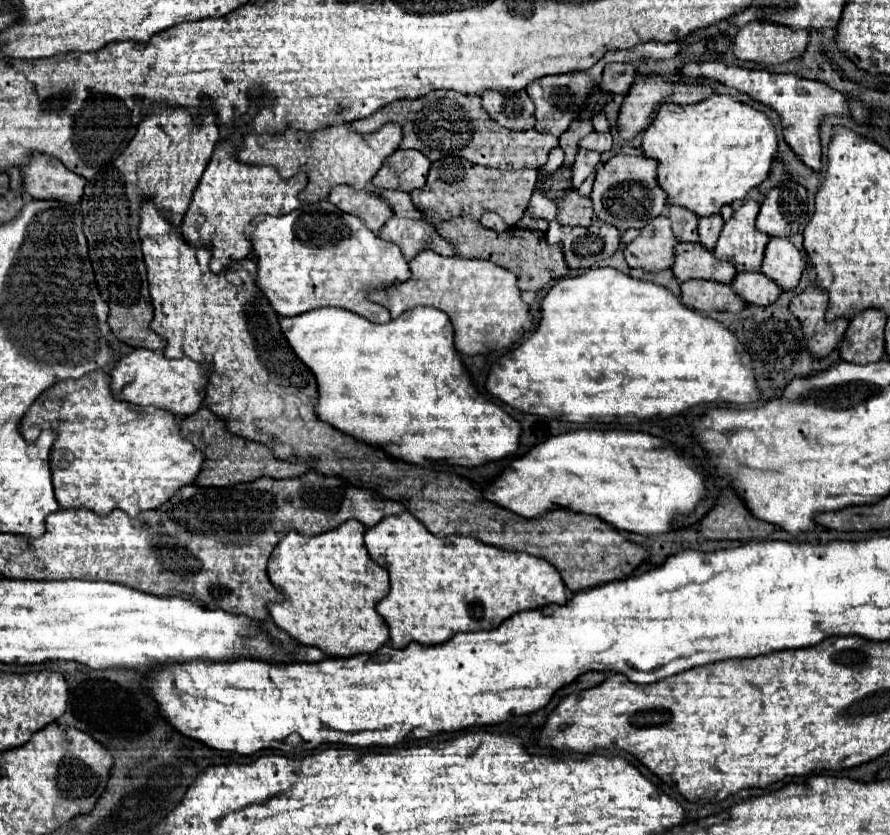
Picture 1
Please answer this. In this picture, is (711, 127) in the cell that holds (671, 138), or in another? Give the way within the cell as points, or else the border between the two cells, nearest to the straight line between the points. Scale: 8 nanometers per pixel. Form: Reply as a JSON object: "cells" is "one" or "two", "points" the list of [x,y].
{"cells":"one","points":[[691,133]]}

